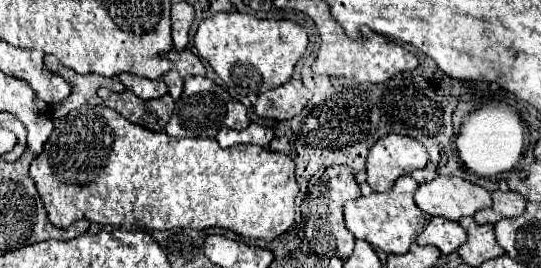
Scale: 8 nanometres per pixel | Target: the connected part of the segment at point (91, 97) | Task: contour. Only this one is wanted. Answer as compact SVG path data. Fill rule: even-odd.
M59 68L59 74L63 78L67 78L71 84L73 84L73 94L65 100L65 102L59 102L55 106L51 106L51 114L55 118L63 118L69 110L75 110L75 108L81 108L83 104L103 104L103 100L97 96L97 90L101 86L113 90L113 92L123 92L125 86L117 80L117 78L105 78L105 76L99 76L99 74L77 74L73 72L71 68Z

